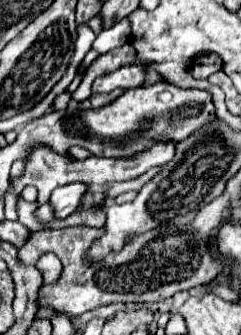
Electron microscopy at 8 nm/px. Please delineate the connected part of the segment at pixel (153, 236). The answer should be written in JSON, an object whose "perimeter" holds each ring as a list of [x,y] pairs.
{"perimeter":[[[190,225],[182,227],[158,227],[136,239],[132,239],[120,253],[108,255],[100,263],[86,263],[86,249],[98,239],[104,229],[94,227],[66,227],[66,229],[42,229],[32,233],[30,241],[18,251],[20,265],[36,265],[44,253],[54,253],[62,261],[62,275],[58,281],[40,287],[38,307],[52,307],[58,313],[80,315],[100,305],[110,303],[152,303],[172,297],[176,291],[192,289],[196,285],[210,283],[224,263],[212,253],[208,237],[200,237]]]}

